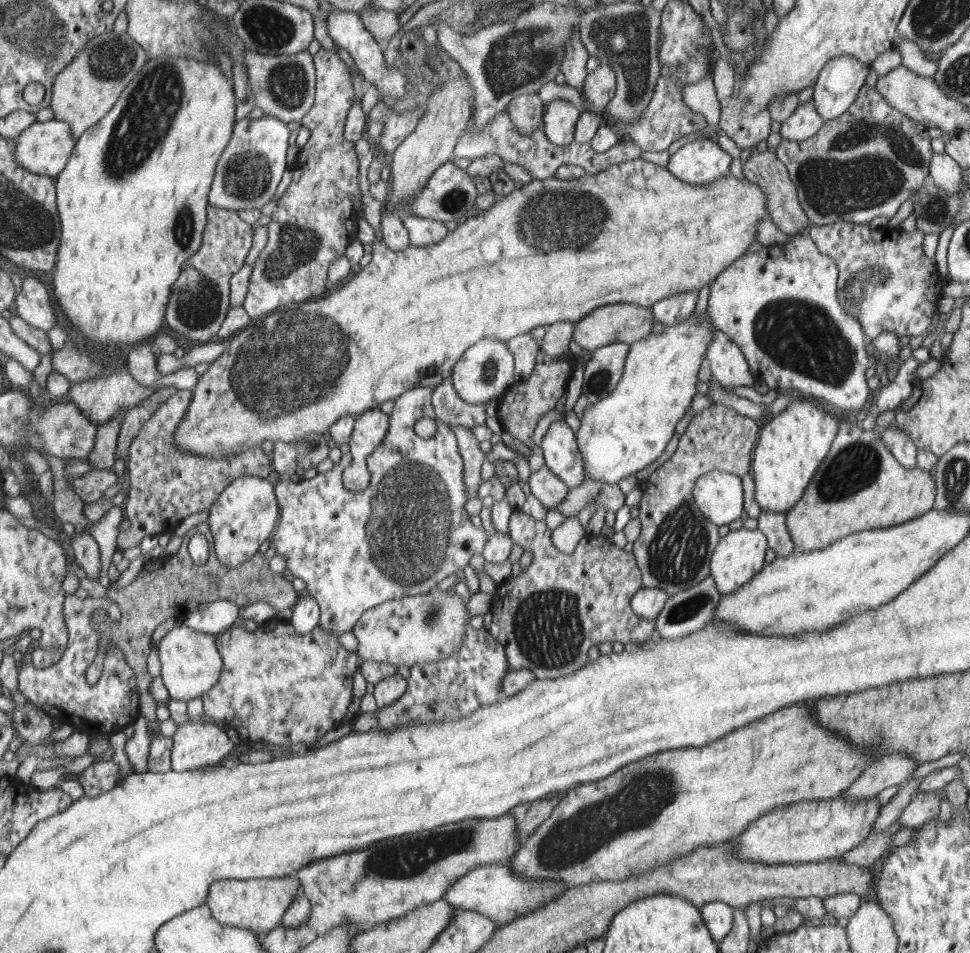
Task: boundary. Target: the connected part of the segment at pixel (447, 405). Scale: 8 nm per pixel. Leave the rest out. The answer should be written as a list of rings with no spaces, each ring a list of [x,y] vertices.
[[[452,378],[444,379],[443,383],[435,388],[434,407],[436,417],[452,425],[462,425],[471,429],[486,422],[488,407],[498,404],[498,400],[469,405],[458,396],[454,389]]]

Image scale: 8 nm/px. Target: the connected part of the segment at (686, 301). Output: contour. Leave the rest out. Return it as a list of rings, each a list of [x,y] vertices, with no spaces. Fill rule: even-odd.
[[[698,289],[684,291],[680,294],[667,296],[667,299],[654,304],[650,310],[655,321],[660,321],[662,326],[683,322],[688,316],[693,315],[699,299],[698,293]]]

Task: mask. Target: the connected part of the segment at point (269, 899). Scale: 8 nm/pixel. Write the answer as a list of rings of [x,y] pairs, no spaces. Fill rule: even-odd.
[[[294,874],[271,879],[220,879],[211,884],[206,903],[211,908],[211,915],[219,920],[221,925],[247,928],[257,935],[262,935],[282,924],[287,908],[296,896],[301,894],[301,887],[302,884]]]

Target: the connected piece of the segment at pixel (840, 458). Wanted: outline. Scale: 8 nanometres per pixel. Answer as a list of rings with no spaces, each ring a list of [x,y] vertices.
[[[841,420],[826,458],[800,500],[785,513],[788,532],[796,550],[820,550],[858,531],[912,521],[934,507],[935,496],[936,483],[929,471],[902,466],[882,442],[879,430],[867,431],[858,422]]]

